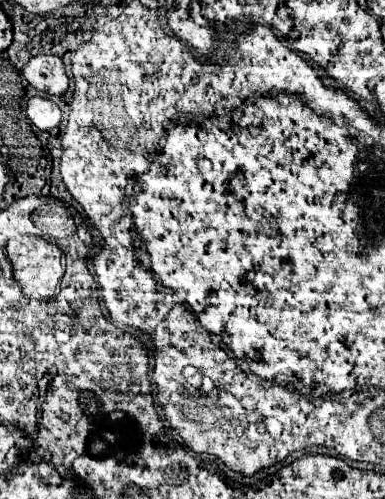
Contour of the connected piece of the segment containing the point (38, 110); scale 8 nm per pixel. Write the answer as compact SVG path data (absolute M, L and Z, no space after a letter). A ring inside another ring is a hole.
M31 97L27 103L27 118L35 129L49 131L61 123L61 109L47 97Z

